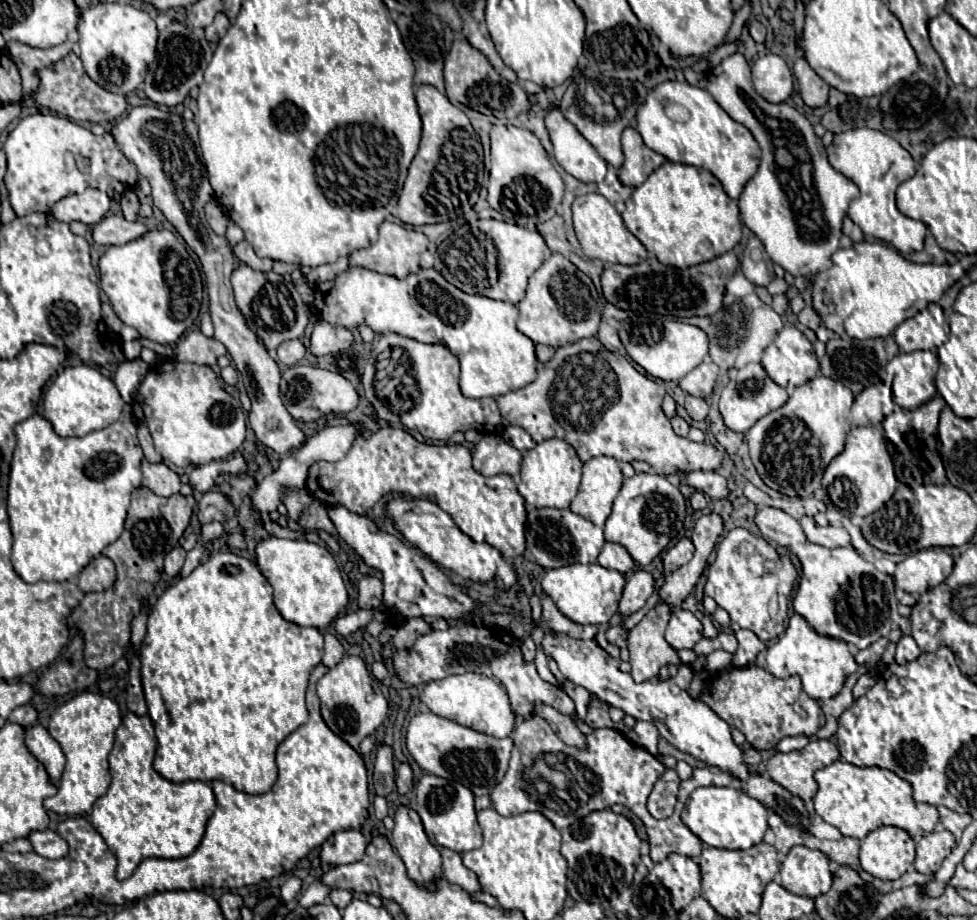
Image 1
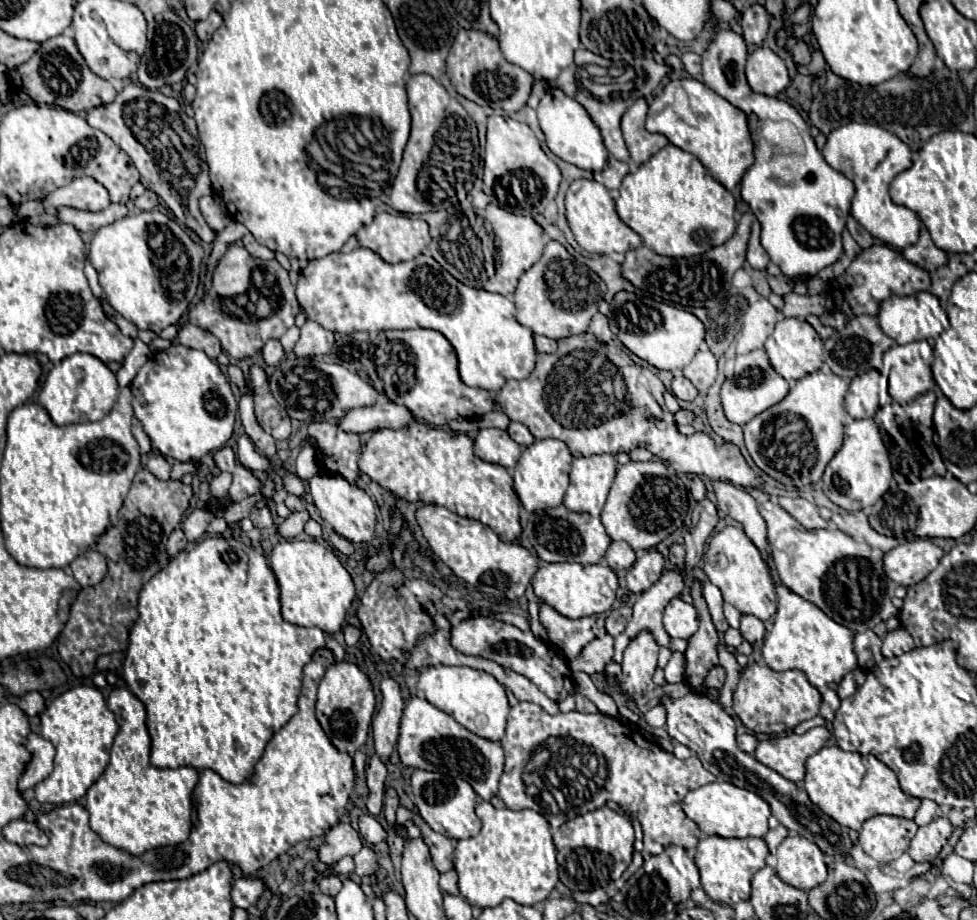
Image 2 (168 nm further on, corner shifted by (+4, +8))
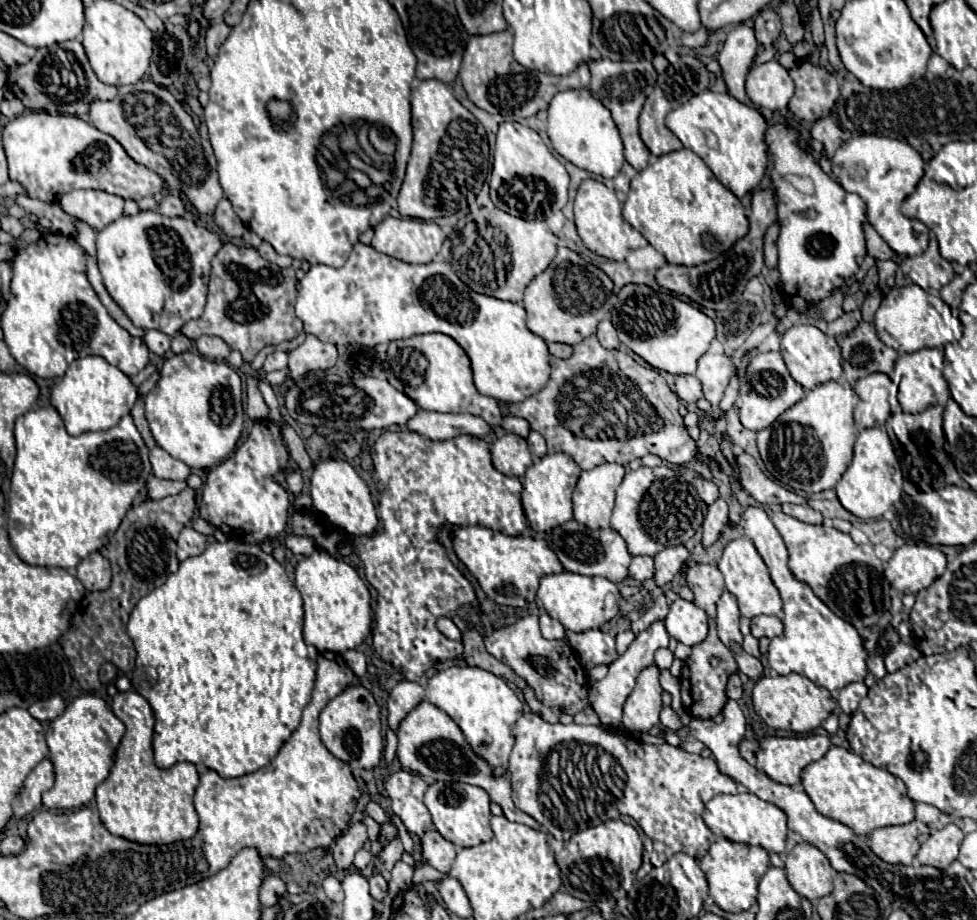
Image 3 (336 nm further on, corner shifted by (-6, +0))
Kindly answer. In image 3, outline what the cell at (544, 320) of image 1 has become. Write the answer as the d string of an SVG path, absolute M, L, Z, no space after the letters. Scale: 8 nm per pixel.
M559 248L549 268L535 276L525 288L527 328L545 342L573 346L595 334L597 324L605 318L605 300L611 296L611 292L613 282L603 270L587 264L573 250Z

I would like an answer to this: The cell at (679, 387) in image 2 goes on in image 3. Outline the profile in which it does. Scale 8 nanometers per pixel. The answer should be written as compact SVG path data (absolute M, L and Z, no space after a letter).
M675 376L675 394L683 402L695 404L699 398L703 398L701 382L695 376Z

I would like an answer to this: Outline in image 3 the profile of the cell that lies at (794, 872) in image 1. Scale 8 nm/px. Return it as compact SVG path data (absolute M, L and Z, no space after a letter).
M797 844L785 858L785 874L793 890L807 900L817 900L833 890L835 870L831 868L827 856L807 844Z

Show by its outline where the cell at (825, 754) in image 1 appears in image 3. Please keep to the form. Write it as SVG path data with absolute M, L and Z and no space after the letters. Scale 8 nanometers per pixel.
M811 734L805 738L765 738L755 752L757 768L771 780L799 786L801 772L815 760L821 760L831 748L829 736Z

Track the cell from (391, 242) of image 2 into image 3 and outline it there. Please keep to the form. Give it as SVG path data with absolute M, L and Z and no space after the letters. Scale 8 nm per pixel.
M387 216L385 220L381 220L375 226L375 236L373 236L371 246L377 252L387 254L387 256L397 258L397 260L407 262L407 264L427 264L427 262L431 262L439 254L443 240L445 240L445 234L441 232L441 228L435 222Z

